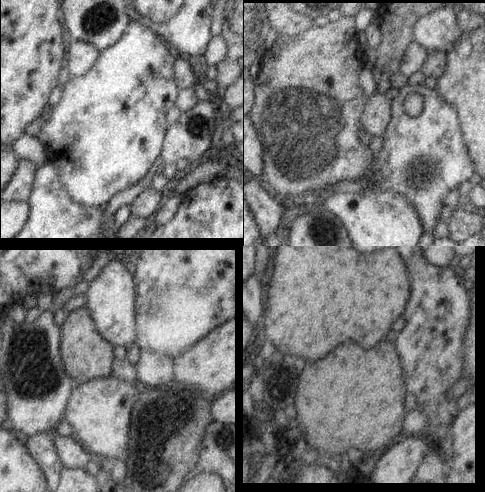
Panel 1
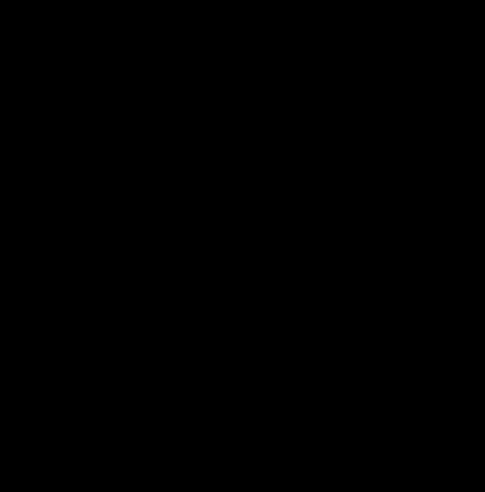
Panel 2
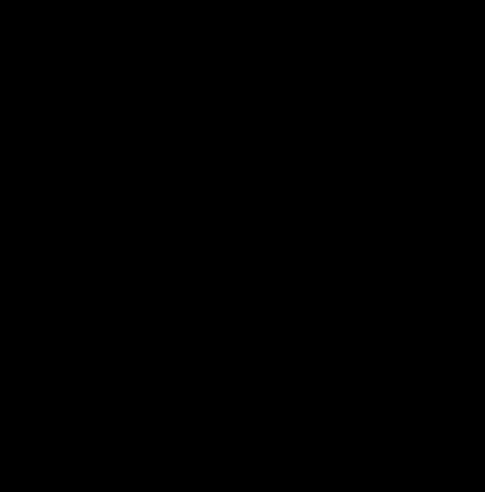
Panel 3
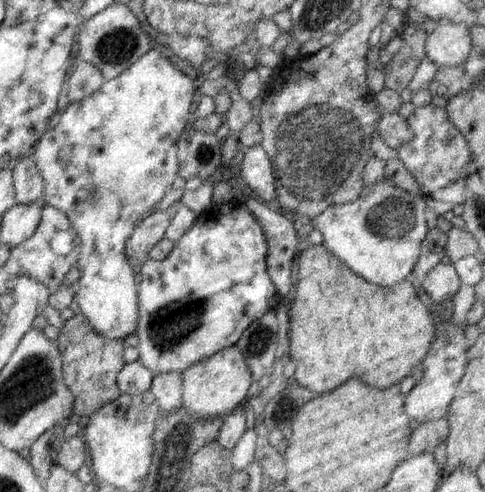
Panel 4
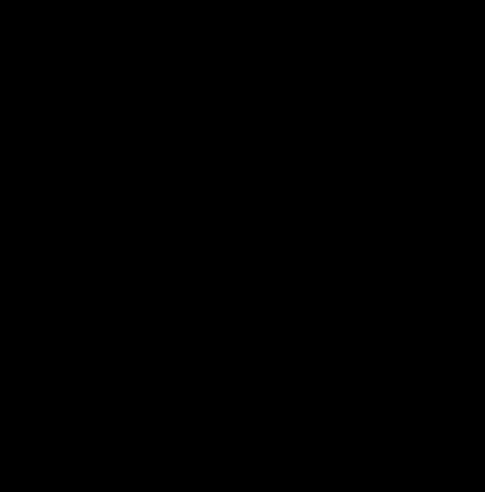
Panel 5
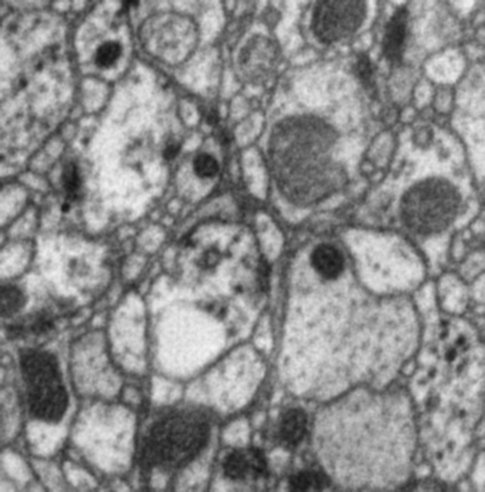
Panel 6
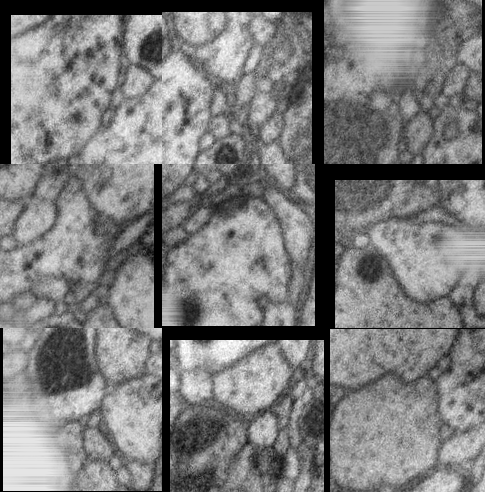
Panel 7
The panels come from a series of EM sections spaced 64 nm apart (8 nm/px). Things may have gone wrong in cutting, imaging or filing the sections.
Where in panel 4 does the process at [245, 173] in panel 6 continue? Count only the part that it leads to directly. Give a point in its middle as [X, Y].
[257, 171]

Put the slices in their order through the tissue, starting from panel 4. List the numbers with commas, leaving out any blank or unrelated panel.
4, 7, 1, 6

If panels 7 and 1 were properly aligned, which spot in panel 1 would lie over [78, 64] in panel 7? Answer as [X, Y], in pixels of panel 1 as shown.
[21, 44]

